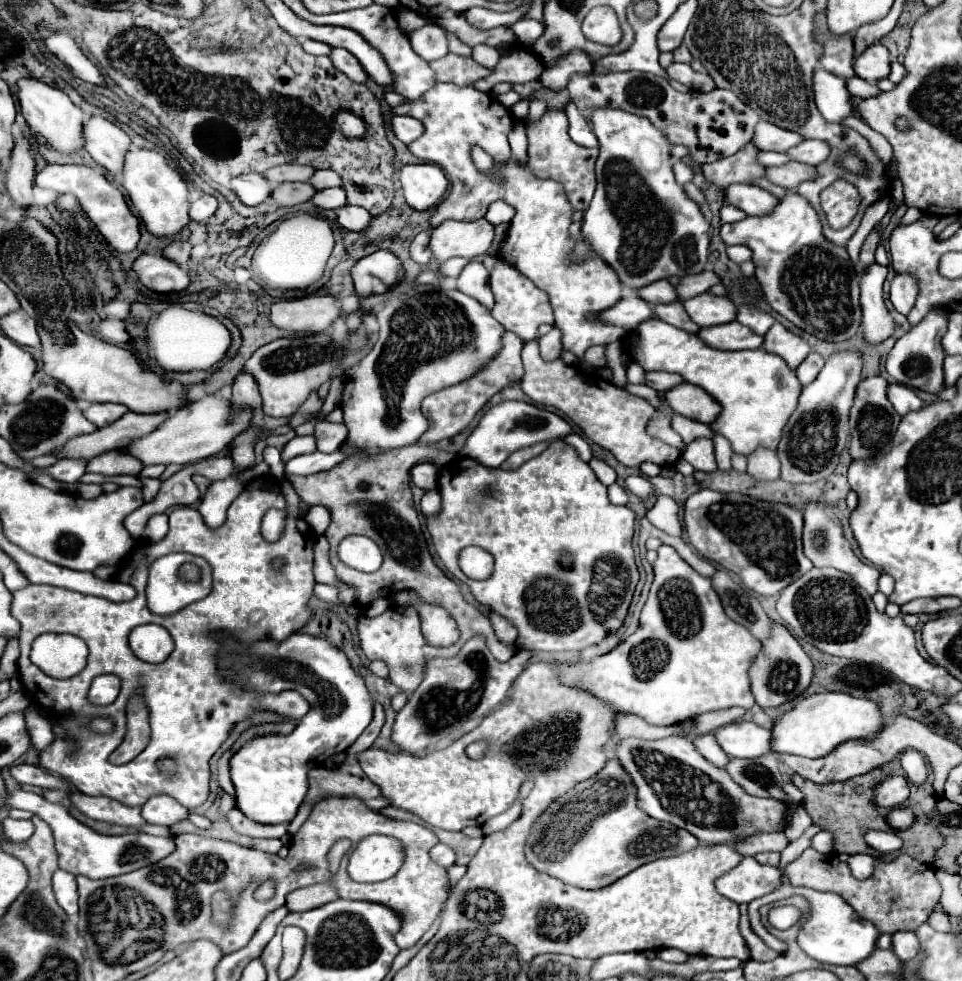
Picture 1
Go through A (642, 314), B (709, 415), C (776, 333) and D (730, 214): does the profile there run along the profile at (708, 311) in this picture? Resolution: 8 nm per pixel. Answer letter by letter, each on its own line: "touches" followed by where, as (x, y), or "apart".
A: apart
B: apart
C: apart
D: apart

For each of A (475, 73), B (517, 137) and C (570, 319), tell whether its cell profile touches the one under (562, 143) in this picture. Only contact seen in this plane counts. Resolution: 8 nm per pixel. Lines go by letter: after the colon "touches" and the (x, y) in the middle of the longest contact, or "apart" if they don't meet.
A: apart
B: touches (527, 143)
C: touches (556, 181)

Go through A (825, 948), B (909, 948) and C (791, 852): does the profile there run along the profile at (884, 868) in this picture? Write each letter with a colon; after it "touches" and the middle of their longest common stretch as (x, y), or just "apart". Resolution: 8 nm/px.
A: touches (839, 896)
B: touches (903, 930)
C: touches (796, 858)

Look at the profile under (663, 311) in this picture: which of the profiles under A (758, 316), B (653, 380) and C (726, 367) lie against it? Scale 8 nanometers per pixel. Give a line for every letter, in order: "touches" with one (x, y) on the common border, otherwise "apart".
A: apart
B: apart
C: touches (676, 326)

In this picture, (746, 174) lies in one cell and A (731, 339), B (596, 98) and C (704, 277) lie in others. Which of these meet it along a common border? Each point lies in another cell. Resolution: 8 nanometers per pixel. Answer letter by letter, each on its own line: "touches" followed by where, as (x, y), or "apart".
A: apart
B: touches (727, 155)
C: apart

